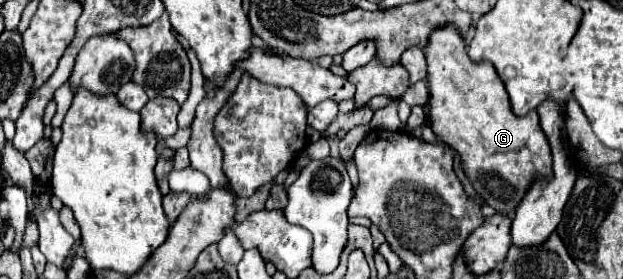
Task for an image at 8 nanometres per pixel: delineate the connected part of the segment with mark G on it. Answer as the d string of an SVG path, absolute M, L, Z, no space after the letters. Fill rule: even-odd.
M442 25L430 33L428 45L424 49L428 63L428 121L434 135L452 147L460 155L460 167L466 173L468 181L476 189L476 193L492 205L496 211L512 211L520 199L524 197L530 183L542 175L552 177L552 155L548 139L540 127L540 119L536 111L530 111L524 117L518 117L510 109L510 99L504 89L502 79L496 69L488 61L474 63L466 53L466 43L454 25Z

